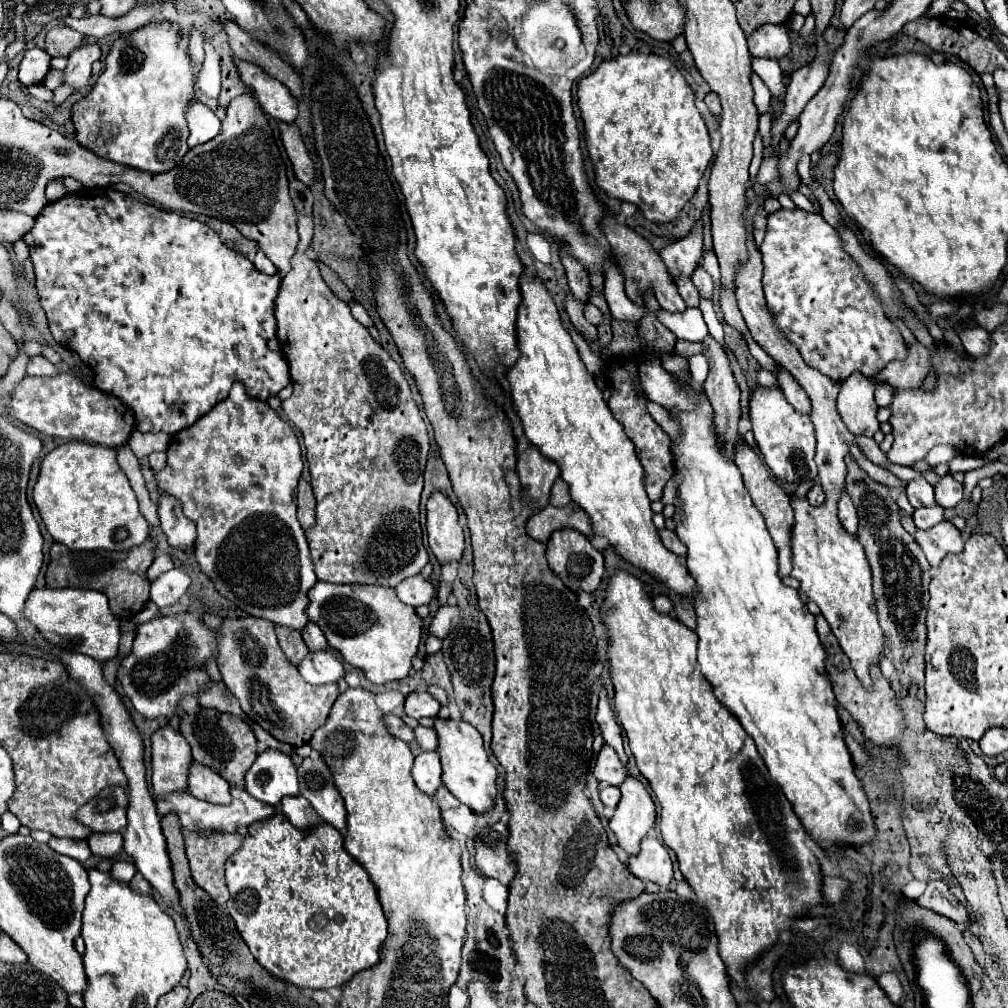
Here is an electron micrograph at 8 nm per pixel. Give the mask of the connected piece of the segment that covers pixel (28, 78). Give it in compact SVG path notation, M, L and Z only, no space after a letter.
M43 48L27 50L21 66L19 66L19 82L25 86L41 84L49 72L51 56Z

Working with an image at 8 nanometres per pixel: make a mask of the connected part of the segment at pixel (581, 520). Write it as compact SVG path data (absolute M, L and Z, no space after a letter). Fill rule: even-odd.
M571 502L565 508L547 506L545 510L533 514L527 520L527 534L533 540L541 540L541 542L547 542L551 538L551 534L555 530L561 530L561 528L573 528L573 530L585 534L587 538L593 536L591 530L589 530L587 514L575 502Z

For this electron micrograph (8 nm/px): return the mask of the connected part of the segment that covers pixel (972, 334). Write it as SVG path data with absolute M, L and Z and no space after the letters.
M961 328L959 338L961 338L967 354L971 354L971 356L985 356L985 352L989 352L989 348L991 348L989 334L983 328Z

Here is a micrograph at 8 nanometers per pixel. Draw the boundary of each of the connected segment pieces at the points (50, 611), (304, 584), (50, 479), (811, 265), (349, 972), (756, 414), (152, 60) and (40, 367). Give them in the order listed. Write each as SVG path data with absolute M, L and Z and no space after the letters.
M81 588L33 590L25 602L25 614L33 620L33 624L37 624L41 634L59 648L87 654L97 662L111 660L119 654L119 618L109 610L107 596L103 592Z
M235 382L225 400L215 404L193 426L173 434L167 450L167 466L157 472L157 486L181 500L185 516L197 524L197 544L193 552L201 570L215 582L219 594L251 616L267 618L275 626L295 630L305 626L307 592L317 582L293 496L301 470L301 448L293 428L281 420L267 402L251 398L245 386Z
M67 442L51 450L41 460L39 478L33 488L33 500L39 516L55 542L65 544L69 550L129 550L139 546L149 536L149 524L139 512L135 492L129 478L119 468L115 450L87 442Z
M779 208L767 218L765 240L759 250L763 256L763 292L767 308L771 314L775 314L775 320L785 336L789 336L789 340L793 340L793 344L799 348L807 366L829 376L833 382L843 382L853 372L875 378L885 364L907 356L907 344L899 328L885 320L881 306L877 300L873 300L873 292L869 292L869 284L861 280L857 264L845 256L841 240L837 240L837 232L833 232L833 226L829 226L821 214L811 214L801 208Z
M277 812L275 816L271 816L269 820L263 820L263 822L255 822L249 826L249 832L247 832L247 838L245 838L245 844L241 850L237 850L225 864L225 874L227 874L227 886L229 886L229 892L231 892L231 898L227 902L227 908L229 908L229 914L231 918L235 920L243 940L247 942L251 954L255 956L255 960L267 970L271 972L273 976L285 980L285 982L291 982L299 988L311 988L311 990L327 990L327 988L333 988L333 986L341 986L345 982L349 982L357 972L365 970L365 968L371 968L379 962L379 946L381 942L385 940L387 936L387 920L385 920L385 914L383 914L383 908L379 904L379 898L377 898L377 888L375 884L371 882L369 874L363 870L363 866L343 848L343 838L341 834L329 826L329 824L321 824L308 832L303 830L297 830L281 812Z
M759 386L753 392L751 404L751 424L753 424L753 434L757 440L757 446L763 454L765 464L771 468L771 472L789 484L801 484L809 482L817 476L817 466L815 466L815 432L813 424L805 414L795 412L795 408L785 400L783 392L777 388L763 388Z
M155 22L133 30L129 34L129 40L121 36L111 44L105 62L105 72L99 76L91 92L71 106L75 138L83 148L93 150L101 158L109 158L113 162L127 164L153 174L173 168L185 156L185 152L189 150L187 146L189 128L185 120L185 110L199 98L195 88L195 68L181 40L183 36L175 28L175 24Z
M43 356L29 358L29 364L27 364L27 374L29 376L55 376L57 372L59 370L49 360L45 360Z

